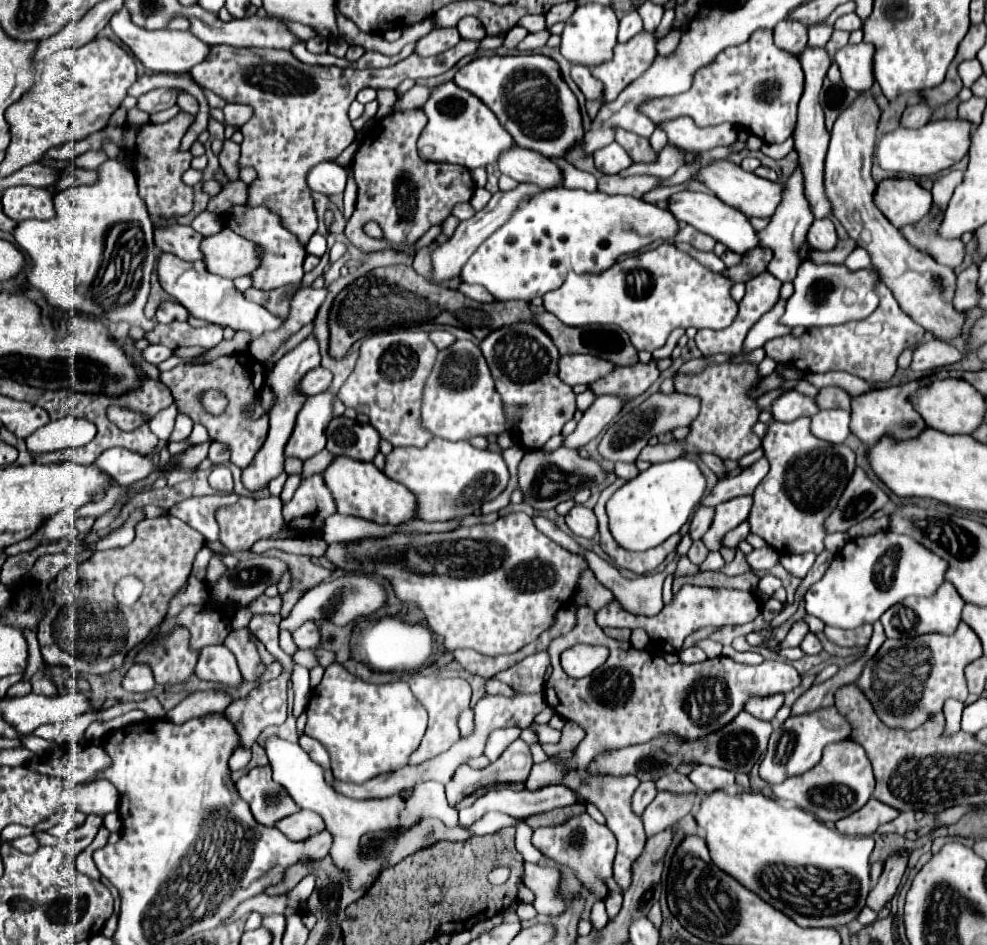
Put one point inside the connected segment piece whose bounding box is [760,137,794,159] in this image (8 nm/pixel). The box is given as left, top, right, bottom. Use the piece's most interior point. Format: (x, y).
(775, 151)

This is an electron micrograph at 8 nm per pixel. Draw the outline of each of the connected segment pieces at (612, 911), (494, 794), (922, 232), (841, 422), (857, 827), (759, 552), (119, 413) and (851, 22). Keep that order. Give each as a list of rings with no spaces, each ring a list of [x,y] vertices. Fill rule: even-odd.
[[[608,893],[606,899],[606,911],[608,911],[608,917],[616,917],[618,911],[620,911],[620,905],[622,905],[622,895],[620,893]]]
[[[546,785],[536,791],[512,791],[512,789],[490,789],[482,797],[476,799],[476,803],[468,809],[460,809],[458,823],[460,827],[474,825],[482,815],[488,811],[502,811],[512,817],[530,817],[538,813],[552,811],[556,807],[572,805],[574,793],[566,785]]]
[[[932,205],[930,213],[922,221],[900,227],[900,233],[918,251],[932,257],[936,263],[948,265],[948,267],[954,269],[954,267],[962,265],[962,261],[966,257],[966,247],[964,247],[964,243],[960,239],[946,241],[944,237],[940,237],[936,233],[940,229],[942,215],[944,215],[944,211],[938,209],[936,205]]]
[[[828,409],[828,411],[818,411],[812,417],[810,431],[818,439],[824,439],[828,443],[844,443],[844,439],[850,435],[848,429],[850,423],[850,413],[844,409]]]
[[[872,797],[860,811],[836,821],[836,829],[846,835],[872,835],[880,825],[896,819],[898,815],[900,811],[888,809],[888,805]]]
[[[762,547],[762,549],[754,549],[752,553],[746,555],[748,563],[754,567],[754,569],[770,569],[778,563],[778,557],[780,553],[776,553],[774,549],[770,547]]]
[[[108,407],[108,419],[122,427],[124,431],[132,431],[146,423],[146,415],[140,411],[132,411],[128,407]]]
[[[848,13],[848,15],[840,17],[840,19],[836,21],[836,25],[834,25],[834,29],[848,31],[848,33],[852,33],[852,31],[856,31],[856,29],[860,29],[860,27],[862,27],[862,21],[860,21],[860,17],[856,17],[856,13]]]

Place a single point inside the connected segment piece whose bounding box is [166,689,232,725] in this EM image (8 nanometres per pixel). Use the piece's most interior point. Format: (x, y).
(200, 703)

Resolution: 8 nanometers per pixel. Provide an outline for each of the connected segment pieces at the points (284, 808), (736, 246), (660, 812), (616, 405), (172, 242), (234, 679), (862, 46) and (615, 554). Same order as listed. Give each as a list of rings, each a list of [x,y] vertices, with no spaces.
[[[270,765],[254,767],[252,771],[244,773],[238,779],[236,787],[240,797],[248,801],[256,821],[260,821],[262,825],[274,827],[280,819],[300,811],[286,789],[272,779]]]
[[[680,191],[674,193],[668,199],[668,211],[678,219],[684,221],[692,227],[696,227],[698,231],[714,237],[716,241],[724,243],[730,251],[734,253],[746,253],[748,249],[754,249],[758,245],[758,237],[756,231],[752,229],[748,217],[744,213],[740,213],[738,209],[732,209],[728,205],[724,205],[718,197],[710,195],[710,193],[692,193],[692,191]]]
[[[658,793],[658,797],[646,807],[642,813],[642,821],[646,827],[648,837],[654,837],[656,833],[668,829],[670,825],[676,825],[684,815],[692,811],[694,805],[694,793]]]
[[[598,397],[582,415],[582,419],[578,421],[578,427],[574,429],[574,433],[570,433],[568,437],[564,437],[562,447],[568,449],[582,449],[586,447],[596,435],[600,435],[600,431],[618,415],[618,411],[624,407],[626,403],[620,401],[618,397]]]
[[[166,225],[154,227],[154,243],[160,251],[172,253],[184,261],[198,261],[202,259],[200,253],[202,235],[196,233],[188,225]]]
[[[208,645],[200,649],[198,663],[194,667],[194,675],[204,681],[214,681],[222,685],[238,685],[242,681],[242,673],[236,665],[236,657],[226,645]]]
[[[858,43],[858,45],[846,45],[836,53],[836,63],[842,71],[842,81],[858,91],[864,93],[874,85],[874,69],[872,69],[872,57],[874,49],[868,43]]]
[[[616,479],[610,487],[606,487],[598,499],[598,505],[594,507],[594,513],[598,517],[598,525],[600,525],[600,547],[602,551],[614,561],[616,567],[624,567],[628,571],[634,571],[638,575],[646,575],[646,573],[652,573],[656,571],[656,567],[664,561],[664,557],[672,551],[676,551],[678,547],[678,541],[680,541],[680,535],[672,535],[668,541],[664,541],[662,545],[658,545],[656,549],[650,549],[650,551],[644,551],[644,553],[632,553],[632,551],[626,551],[626,549],[620,549],[620,545],[616,545],[616,541],[612,541],[612,535],[608,533],[608,517],[606,517],[606,511],[604,511],[604,505],[608,501],[608,497],[618,489],[622,487],[626,481],[624,479]]]

